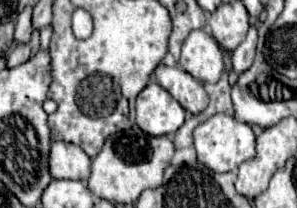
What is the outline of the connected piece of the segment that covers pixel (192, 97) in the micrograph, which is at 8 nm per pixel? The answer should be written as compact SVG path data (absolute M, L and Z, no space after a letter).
M160 64L154 70L154 78L162 88L166 88L182 104L184 110L196 114L208 106L208 96L206 96L204 84L198 82L192 74L188 74L180 66Z

